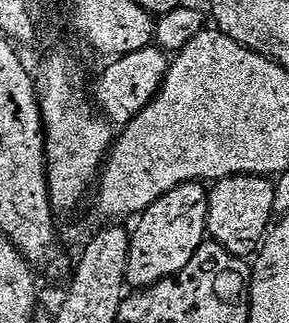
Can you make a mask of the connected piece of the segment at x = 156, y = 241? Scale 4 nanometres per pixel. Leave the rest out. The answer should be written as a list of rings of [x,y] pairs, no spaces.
[[[183,182],[139,215],[137,222],[140,223],[131,231],[129,240],[129,287],[152,286],[163,278],[173,278],[190,264],[194,252],[198,252],[208,234],[209,193],[209,187],[203,182]]]

